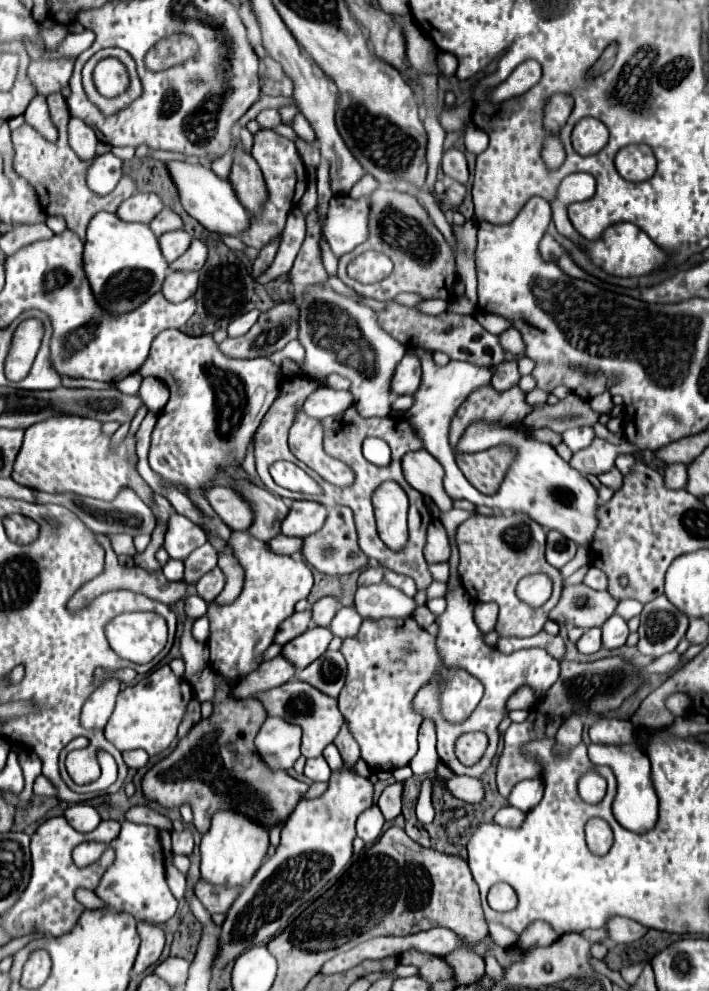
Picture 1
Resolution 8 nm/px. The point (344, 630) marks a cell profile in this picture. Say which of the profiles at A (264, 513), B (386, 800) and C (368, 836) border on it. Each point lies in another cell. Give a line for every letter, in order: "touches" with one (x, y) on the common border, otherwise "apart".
A: apart
B: apart
C: apart

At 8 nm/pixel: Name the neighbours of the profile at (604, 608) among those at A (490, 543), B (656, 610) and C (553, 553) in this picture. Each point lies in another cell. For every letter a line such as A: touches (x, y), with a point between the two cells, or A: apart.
A: touches (557, 602)
B: apart
C: apart

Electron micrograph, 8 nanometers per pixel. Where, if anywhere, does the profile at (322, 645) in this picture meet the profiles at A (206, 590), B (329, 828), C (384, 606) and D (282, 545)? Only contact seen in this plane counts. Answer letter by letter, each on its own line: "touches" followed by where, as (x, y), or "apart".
A: apart
B: apart
C: apart
D: apart

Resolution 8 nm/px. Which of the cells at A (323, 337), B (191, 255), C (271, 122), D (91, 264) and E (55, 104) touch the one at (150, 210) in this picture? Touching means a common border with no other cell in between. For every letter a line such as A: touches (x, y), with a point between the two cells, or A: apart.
A: apart
B: apart
C: apart
D: touches (130, 221)
E: touches (124, 201)

